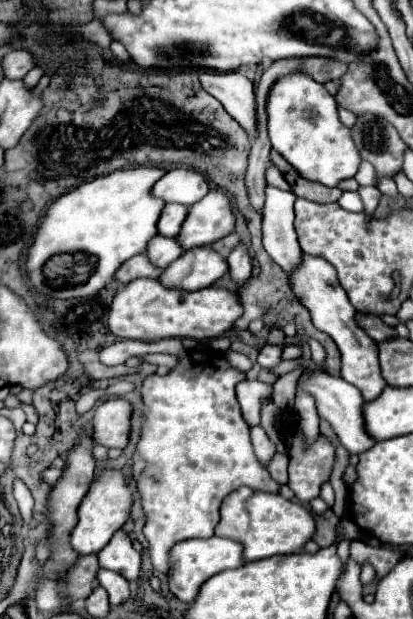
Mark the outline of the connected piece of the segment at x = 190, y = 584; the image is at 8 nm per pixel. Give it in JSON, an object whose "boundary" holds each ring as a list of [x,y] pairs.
{"boundary":[[[210,537],[210,539],[188,539],[178,545],[174,545],[170,555],[170,591],[184,603],[192,603],[202,587],[204,581],[208,581],[212,575],[240,567],[244,563],[242,559],[242,543],[226,537]]]}

